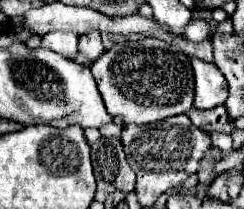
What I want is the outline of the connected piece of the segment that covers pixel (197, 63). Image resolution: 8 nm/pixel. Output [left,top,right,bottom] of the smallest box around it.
[190,57,228,109]

